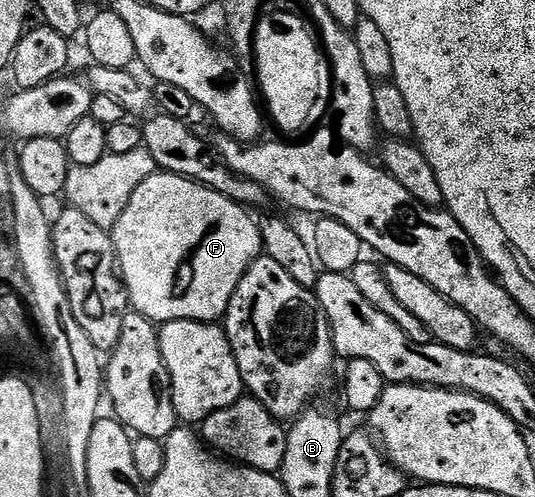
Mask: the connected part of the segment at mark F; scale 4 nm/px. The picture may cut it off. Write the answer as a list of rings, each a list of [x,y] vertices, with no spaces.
[[[158,172],[152,174],[131,196],[131,200],[119,216],[117,223],[111,228],[111,237],[113,239],[113,251],[117,253],[117,269],[121,275],[122,283],[125,287],[125,295],[129,298],[129,305],[136,313],[149,318],[155,324],[164,324],[166,322],[212,322],[224,319],[231,296],[243,278],[247,268],[252,262],[262,257],[263,251],[261,241],[259,240],[259,228],[256,221],[251,217],[250,211],[242,206],[240,202],[233,202],[227,196],[215,192],[211,187],[205,186],[202,182],[196,182],[190,178],[184,178],[178,174],[167,174]]]

